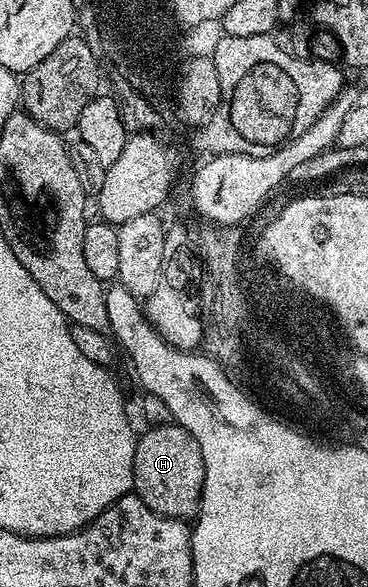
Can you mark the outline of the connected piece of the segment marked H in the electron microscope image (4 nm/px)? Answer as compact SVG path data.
M177 424L152 425L144 428L144 433L138 434L133 455L133 475L135 476L134 492L157 515L162 517L177 517L191 519L199 512L199 502L203 496L205 483L205 459L201 459L201 447L189 431L185 431Z

